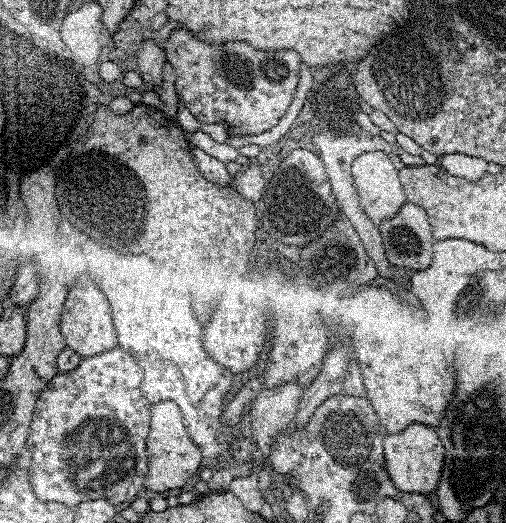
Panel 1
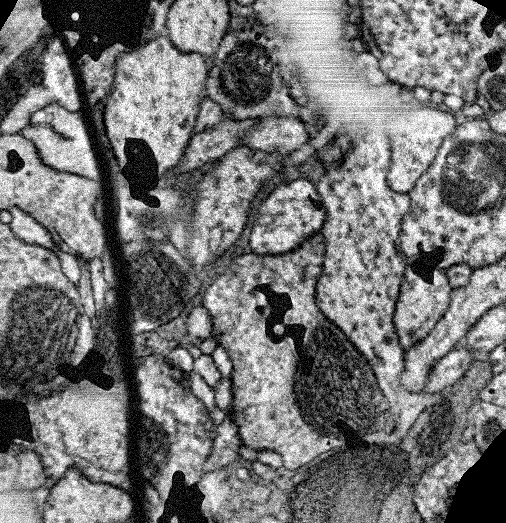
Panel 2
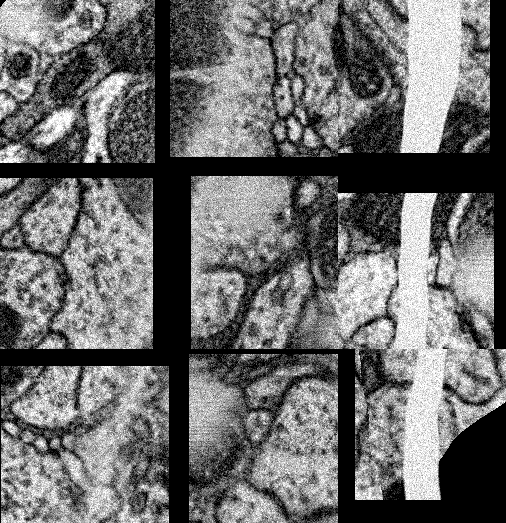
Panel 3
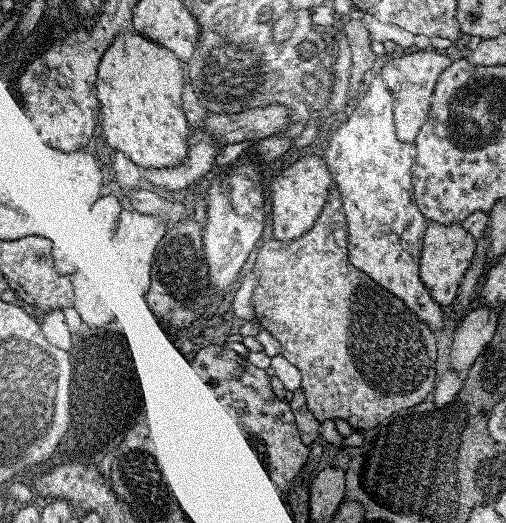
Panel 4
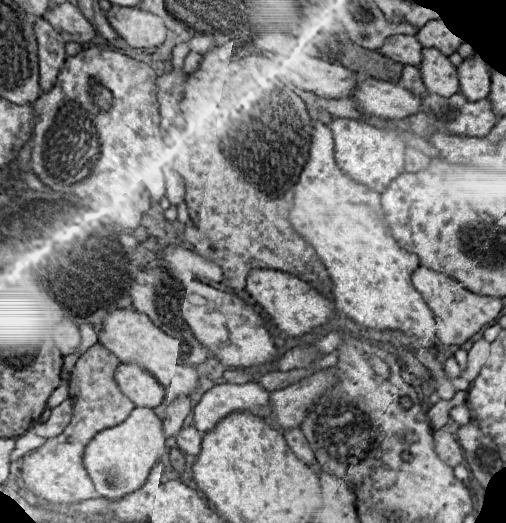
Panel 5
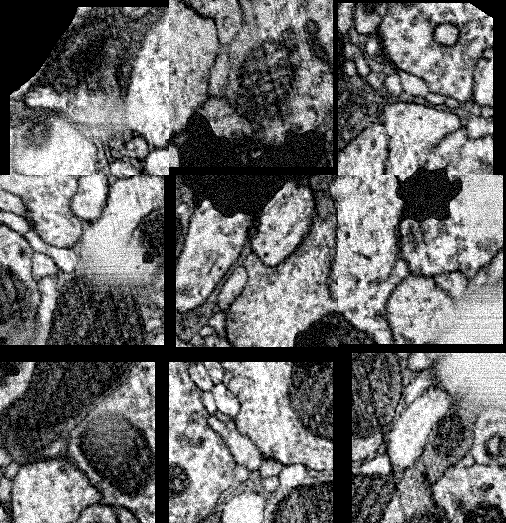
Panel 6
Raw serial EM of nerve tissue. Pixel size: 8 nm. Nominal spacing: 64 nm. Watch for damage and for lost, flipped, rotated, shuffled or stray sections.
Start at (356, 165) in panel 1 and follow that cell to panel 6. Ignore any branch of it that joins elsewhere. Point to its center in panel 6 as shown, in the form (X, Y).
(129, 200)

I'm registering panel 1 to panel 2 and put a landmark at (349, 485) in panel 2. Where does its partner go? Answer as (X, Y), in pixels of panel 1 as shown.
(44, 116)

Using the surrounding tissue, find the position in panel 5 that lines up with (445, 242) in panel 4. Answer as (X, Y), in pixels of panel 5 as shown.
(382, 168)

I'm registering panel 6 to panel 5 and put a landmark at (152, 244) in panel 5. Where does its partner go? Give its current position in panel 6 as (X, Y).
(180, 314)

